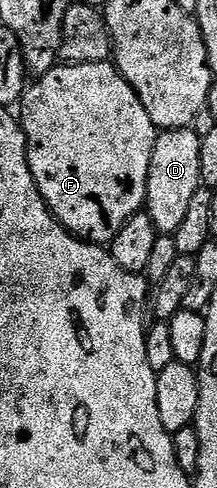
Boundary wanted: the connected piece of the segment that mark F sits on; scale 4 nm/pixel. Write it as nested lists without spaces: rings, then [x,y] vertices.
[[[111,62],[68,63],[51,67],[45,75],[39,76],[25,90],[24,97],[18,104],[18,122],[24,128],[24,136],[28,142],[30,173],[38,185],[40,196],[48,202],[48,208],[52,210],[52,214],[56,216],[59,223],[77,239],[97,245],[111,245],[114,237],[122,233],[122,225],[126,225],[130,217],[141,214],[145,210],[148,198],[148,178],[150,177],[150,157],[154,153],[158,128],[150,121],[150,113],[146,113],[142,101],[138,101],[132,86],[124,80]]]

